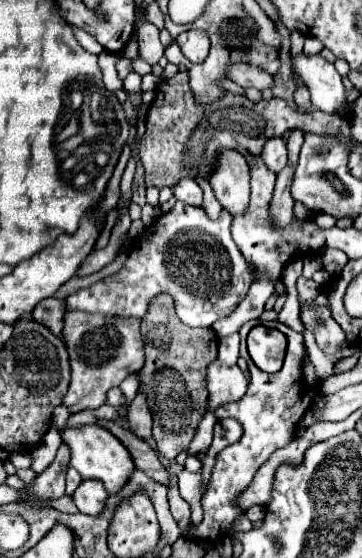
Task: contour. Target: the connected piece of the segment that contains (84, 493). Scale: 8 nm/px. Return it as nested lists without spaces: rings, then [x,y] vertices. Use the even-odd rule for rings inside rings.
[[[83,479],[81,485],[73,493],[73,503],[77,505],[81,513],[97,515],[99,509],[103,509],[107,495],[109,493],[105,491],[103,483],[99,483],[97,479]]]

